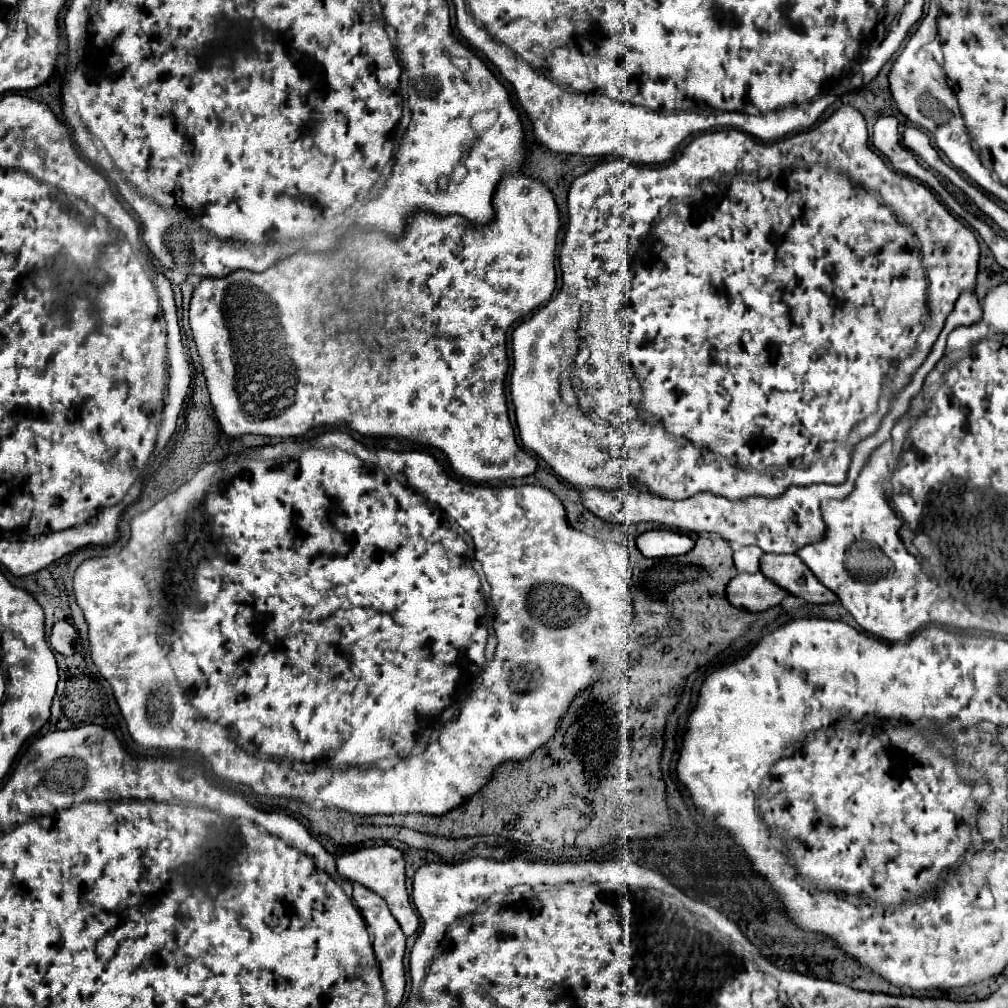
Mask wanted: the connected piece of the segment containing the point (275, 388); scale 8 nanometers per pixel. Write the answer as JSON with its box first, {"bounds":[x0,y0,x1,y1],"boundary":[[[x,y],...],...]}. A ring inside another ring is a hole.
{"bounds":[190,173,560,483],"boundary":[[[522,173],[506,175],[502,179],[494,193],[494,211],[496,221],[484,227],[472,227],[470,223],[466,223],[466,219],[456,215],[438,217],[430,213],[418,213],[408,219],[408,227],[402,239],[393,239],[388,234],[378,231],[365,233],[352,229],[340,243],[342,247],[335,251],[325,254],[300,251],[262,273],[234,271],[222,279],[202,279],[202,283],[194,289],[190,303],[192,337],[200,355],[200,365],[206,377],[210,401],[214,405],[216,417],[224,433],[230,437],[240,437],[244,433],[298,437],[316,425],[346,423],[352,431],[358,431],[362,435],[388,435],[396,439],[410,439],[422,445],[432,445],[448,457],[450,467],[458,475],[474,483],[486,483],[492,479],[520,479],[532,475],[538,465],[536,457],[518,447],[514,429],[508,419],[508,405],[504,393],[504,379],[508,373],[506,331],[516,319],[522,319],[534,309],[548,303],[556,289],[554,251],[556,235],[560,229],[560,217],[552,193],[542,183]]]}

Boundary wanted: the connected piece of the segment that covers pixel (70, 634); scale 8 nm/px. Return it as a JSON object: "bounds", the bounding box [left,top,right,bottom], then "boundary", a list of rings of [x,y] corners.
{"bounds":[50,621,78,657],"boundary":[[[56,621],[54,627],[52,627],[52,633],[50,633],[52,649],[68,657],[68,655],[74,653],[76,637],[78,637],[78,633],[76,633],[76,629],[68,621]]]}

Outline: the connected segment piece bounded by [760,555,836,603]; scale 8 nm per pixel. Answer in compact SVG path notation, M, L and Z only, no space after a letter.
M762 555L760 571L806 603L834 603L836 595L828 591L796 555Z

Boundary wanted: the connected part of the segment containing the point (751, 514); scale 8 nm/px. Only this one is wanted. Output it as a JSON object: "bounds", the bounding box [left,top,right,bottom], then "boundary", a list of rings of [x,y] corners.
{"bounds":[580,293,982,553],"boundary":[[[964,293],[960,295],[960,299],[956,301],[956,307],[952,309],[952,313],[946,319],[946,325],[942,329],[942,333],[938,335],[936,343],[932,345],[932,351],[928,353],[928,357],[924,359],[924,363],[920,365],[920,369],[916,371],[916,375],[912,375],[910,383],[900,389],[890,403],[888,413],[884,415],[884,419],[880,421],[880,427],[876,433],[872,433],[870,437],[862,439],[860,443],[856,443],[854,451],[852,451],[852,461],[850,461],[850,469],[846,475],[846,481],[840,485],[808,485],[808,487],[788,487],[786,493],[778,495],[778,497],[750,497],[750,499],[724,499],[720,495],[712,495],[712,493],[700,493],[700,495],[692,495],[692,499],[684,499],[684,501],[670,501],[658,495],[652,495],[642,483],[638,483],[636,479],[624,479],[624,483],[614,489],[614,491],[604,491],[598,487],[584,487],[580,489],[580,497],[582,503],[588,511],[592,511],[596,517],[610,521],[610,523],[662,523],[674,529],[682,529],[682,531],[692,531],[692,533],[718,533],[722,539],[730,541],[730,543],[740,543],[740,545],[756,545],[760,547],[764,553],[796,553],[800,547],[820,541],[824,535],[824,521],[822,521],[822,511],[820,511],[820,503],[826,497],[838,497],[844,499],[852,493],[854,487],[854,479],[858,477],[860,469],[864,467],[868,455],[872,449],[876,449],[878,443],[884,443],[886,439],[890,439],[890,429],[894,425],[894,421],[898,417],[902,417],[908,407],[910,407],[910,399],[920,393],[924,377],[934,369],[934,365],[938,363],[938,359],[944,353],[946,347],[946,337],[954,327],[960,325],[972,325],[980,319],[982,309],[980,303],[976,299],[974,293]]]}

